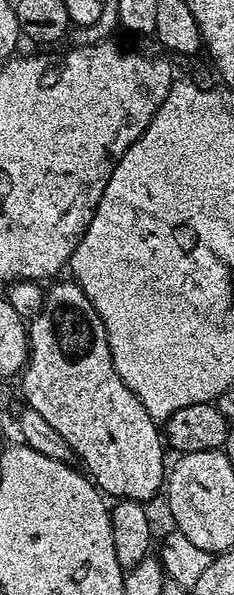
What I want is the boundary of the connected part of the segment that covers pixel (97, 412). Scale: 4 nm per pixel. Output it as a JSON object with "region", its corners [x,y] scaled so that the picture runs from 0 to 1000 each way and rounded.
{"region":[[[321,471],[244,472],[209,479],[188,497],[188,516],[120,541],[120,608],[77,640],[103,654],[115,687],[162,692],[197,713],[248,724],[248,733],[299,746],[312,765],[359,775],[410,822],[479,840],[645,845],[667,829],[709,817],[709,743],[671,704],[624,692],[607,672],[504,632],[470,592],[470,571],[402,511],[350,491]]]}

